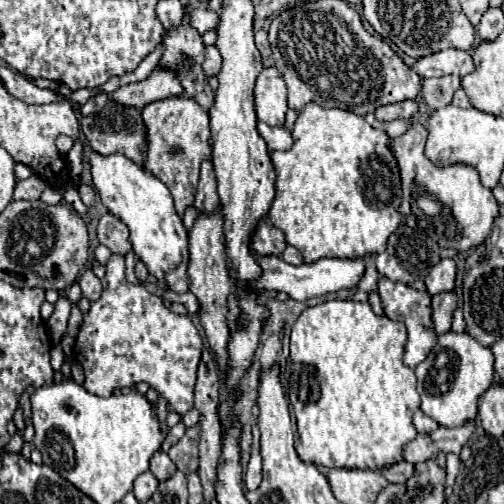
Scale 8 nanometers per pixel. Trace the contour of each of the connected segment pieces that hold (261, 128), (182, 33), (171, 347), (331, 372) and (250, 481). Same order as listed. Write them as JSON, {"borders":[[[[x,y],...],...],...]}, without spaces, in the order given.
{"borders":[[[[258,122],[258,132],[266,140],[268,150],[290,150],[292,148],[292,136],[284,126],[268,126],[264,122]]],[[[192,10],[184,14],[178,26],[164,32],[162,36],[164,52],[158,62],[160,68],[172,70],[176,74],[184,88],[182,96],[186,98],[194,98],[198,92],[204,90],[206,84],[206,76],[202,70],[204,44],[198,30],[190,26],[190,12]]],[[[112,256],[102,280],[102,296],[82,316],[74,354],[84,368],[84,388],[96,396],[110,396],[116,388],[146,382],[168,402],[168,410],[184,416],[194,406],[196,368],[202,338],[188,316],[174,314],[144,286],[132,286],[124,276],[124,258]]],[[[335,299],[306,308],[300,314],[290,338],[292,374],[288,398],[296,416],[299,440],[296,451],[302,462],[324,468],[382,470],[404,460],[408,442],[418,436],[412,416],[420,408],[416,374],[402,362],[404,346],[404,322],[374,314],[366,302]]],[[[252,452],[252,458],[248,462],[248,470],[246,470],[246,478],[244,478],[244,486],[248,490],[256,490],[260,486],[262,480],[262,460],[260,460],[260,452]]]]}

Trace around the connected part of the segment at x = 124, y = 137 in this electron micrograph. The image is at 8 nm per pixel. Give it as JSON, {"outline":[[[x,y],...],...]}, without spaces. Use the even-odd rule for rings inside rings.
{"outline":[[[108,102],[102,112],[92,114],[92,116],[84,116],[80,122],[82,132],[86,134],[86,140],[90,142],[90,146],[102,154],[102,156],[110,156],[110,154],[124,154],[126,158],[130,158],[132,162],[136,162],[138,166],[144,164],[144,152],[146,152],[146,126],[142,122],[142,114],[140,108],[132,108],[132,106],[122,106],[118,102]]]}

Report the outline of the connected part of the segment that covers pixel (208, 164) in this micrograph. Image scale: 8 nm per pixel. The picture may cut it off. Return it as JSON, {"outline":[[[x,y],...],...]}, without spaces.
{"outline":[[[202,160],[200,182],[198,182],[194,206],[198,208],[198,212],[212,212],[212,208],[216,208],[216,204],[220,204],[220,198],[216,192],[214,166],[212,166],[212,160]]]}

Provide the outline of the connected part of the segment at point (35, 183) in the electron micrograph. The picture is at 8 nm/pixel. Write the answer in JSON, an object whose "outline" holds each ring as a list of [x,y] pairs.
{"outline":[[[32,174],[30,178],[16,182],[14,200],[38,200],[40,194],[44,192],[44,188],[48,188],[48,184],[44,180],[40,180],[40,176]]]}

